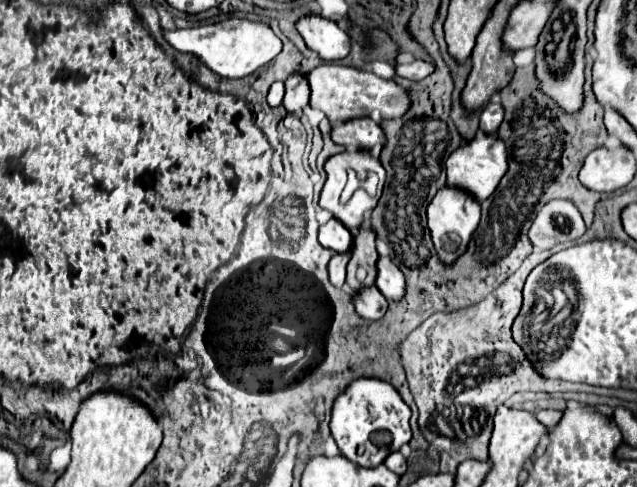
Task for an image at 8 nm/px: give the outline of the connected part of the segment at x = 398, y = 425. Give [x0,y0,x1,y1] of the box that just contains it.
[331,377,409,467]

